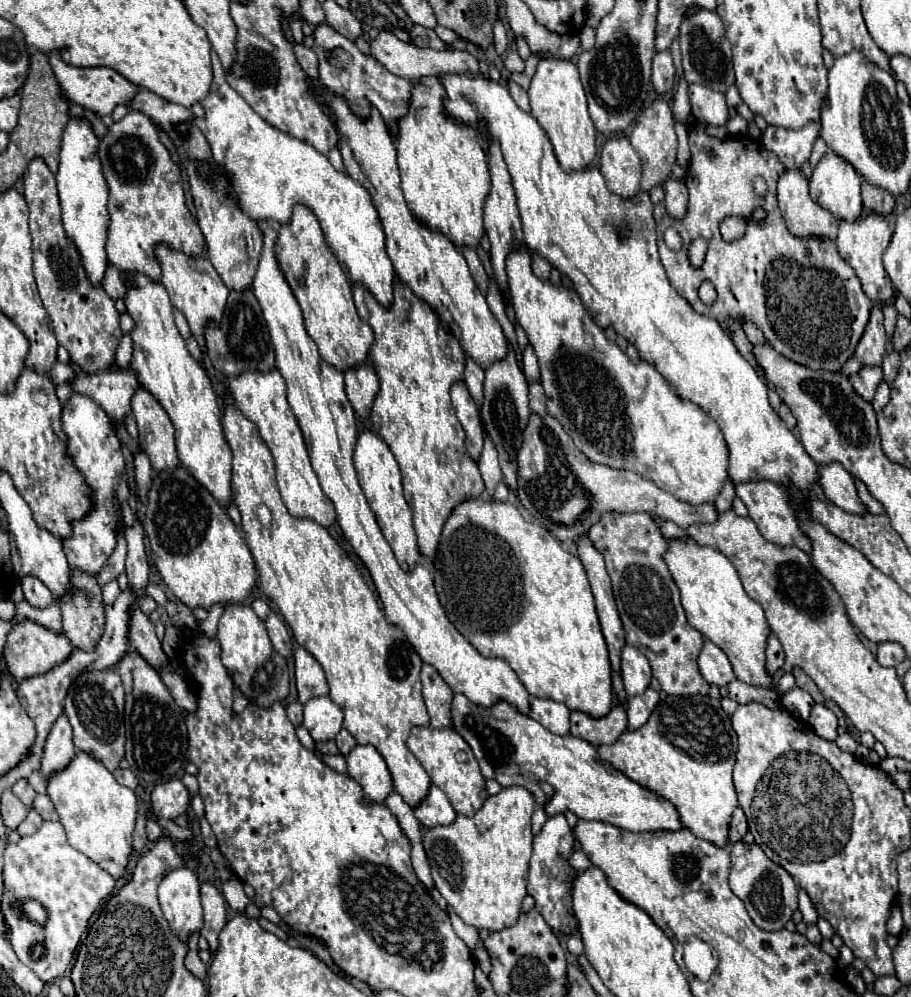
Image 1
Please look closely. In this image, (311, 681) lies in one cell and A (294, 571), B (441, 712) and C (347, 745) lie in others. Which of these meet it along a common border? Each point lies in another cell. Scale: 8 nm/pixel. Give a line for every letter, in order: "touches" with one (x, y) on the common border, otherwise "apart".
A: touches (319, 664)
B: apart
C: apart

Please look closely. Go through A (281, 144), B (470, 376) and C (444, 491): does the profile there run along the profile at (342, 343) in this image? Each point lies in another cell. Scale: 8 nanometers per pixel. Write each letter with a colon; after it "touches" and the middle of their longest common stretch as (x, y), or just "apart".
A: touches (323, 236)
B: apart
C: touches (363, 320)

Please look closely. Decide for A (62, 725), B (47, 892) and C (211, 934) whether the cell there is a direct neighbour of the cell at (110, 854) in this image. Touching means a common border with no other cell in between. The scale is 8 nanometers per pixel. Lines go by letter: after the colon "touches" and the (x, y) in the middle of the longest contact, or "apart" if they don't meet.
A: touches (65, 767)
B: touches (83, 853)
C: apart

